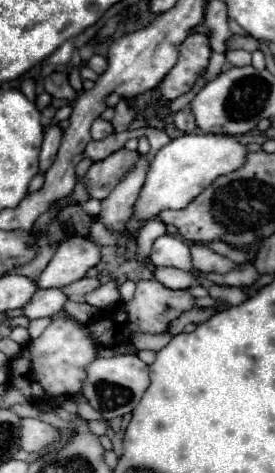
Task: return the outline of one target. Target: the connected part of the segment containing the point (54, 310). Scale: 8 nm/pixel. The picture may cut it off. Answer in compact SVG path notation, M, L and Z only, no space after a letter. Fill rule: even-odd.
M49 288L49 290L37 290L33 294L33 298L29 300L29 304L23 308L27 318L53 318L57 316L65 304L67 304L69 296L65 296L65 292L61 288Z

